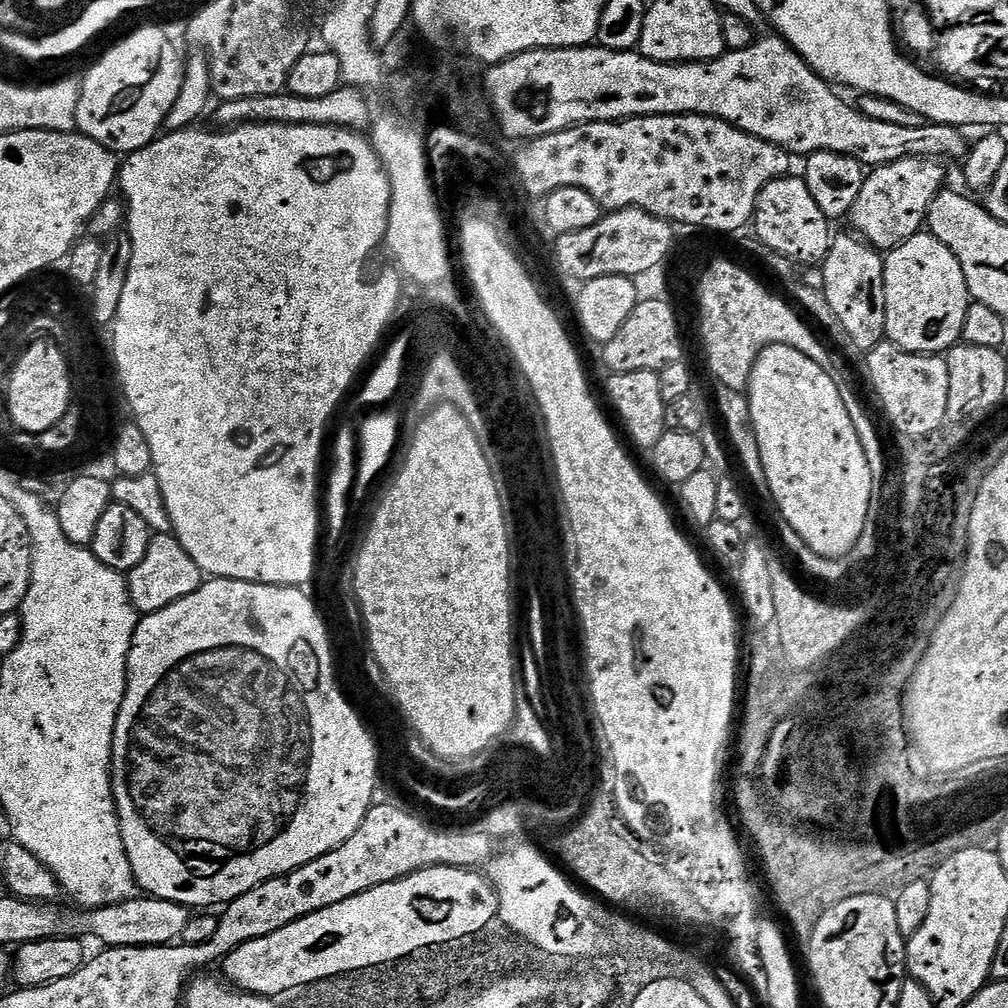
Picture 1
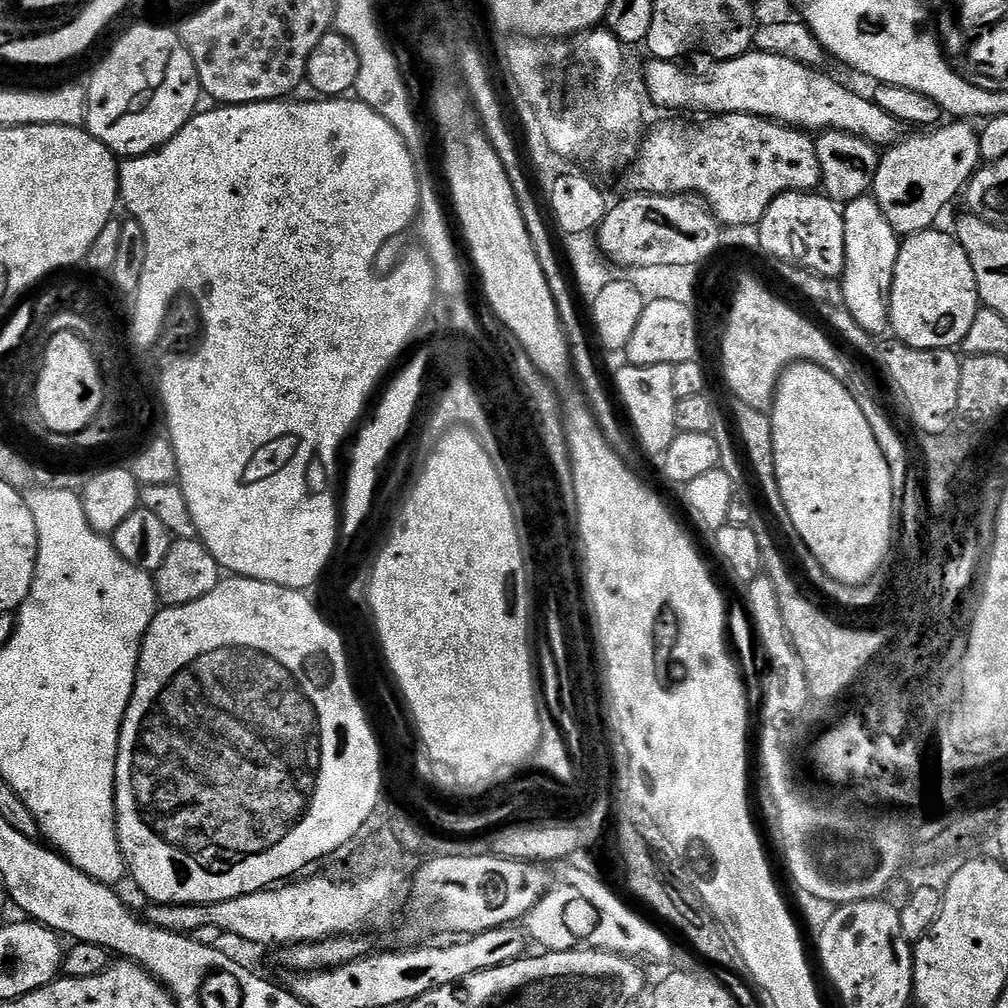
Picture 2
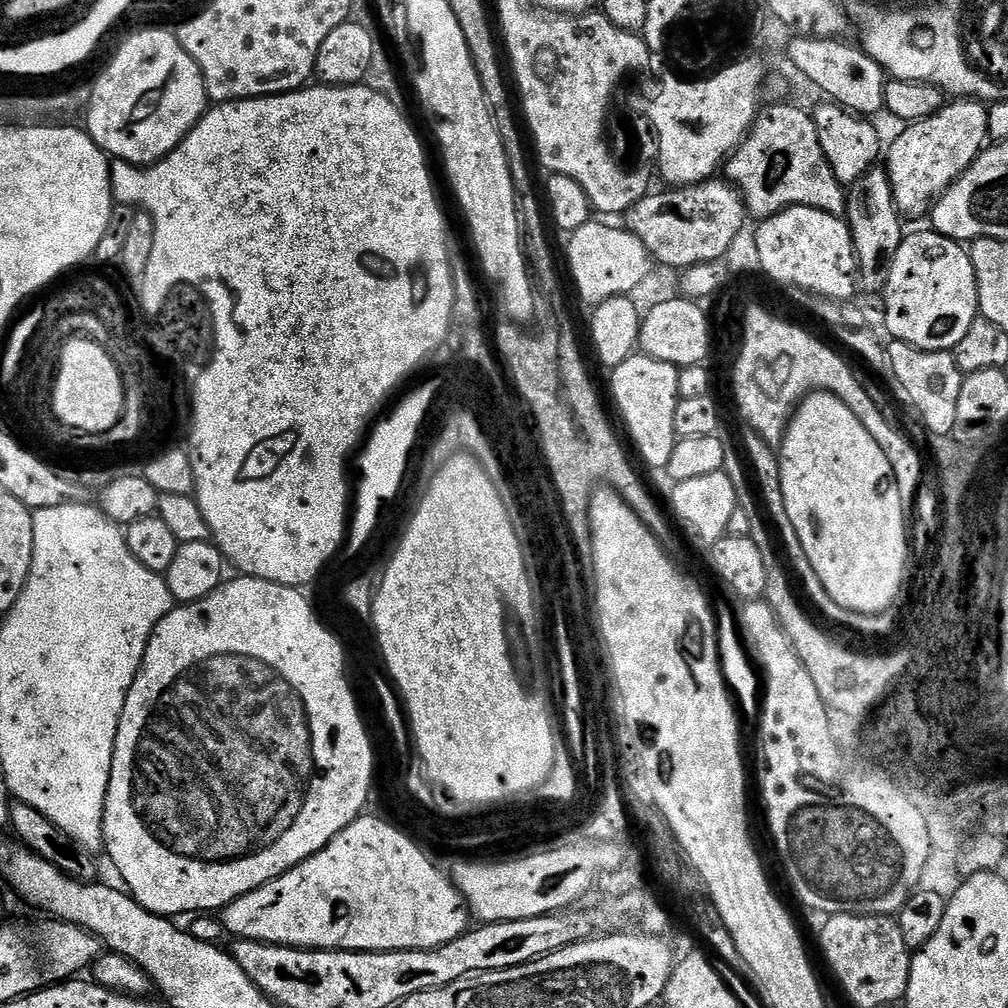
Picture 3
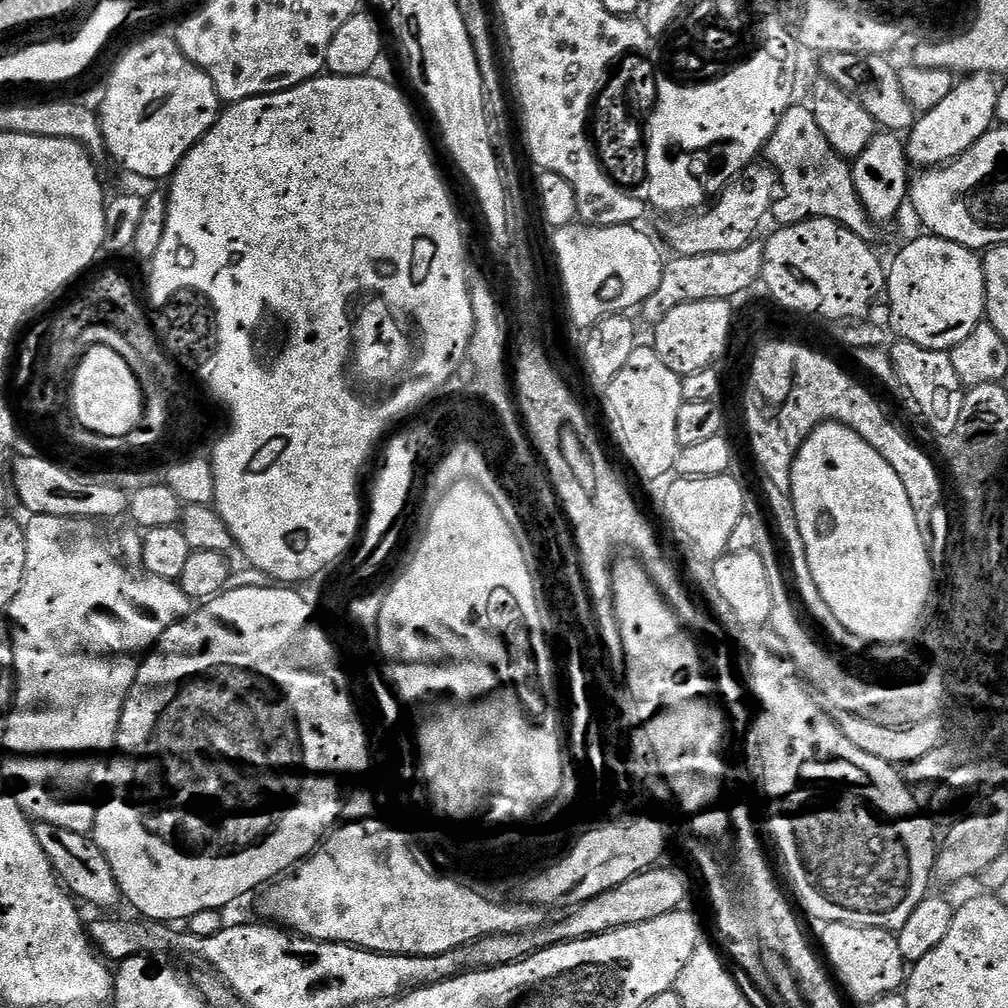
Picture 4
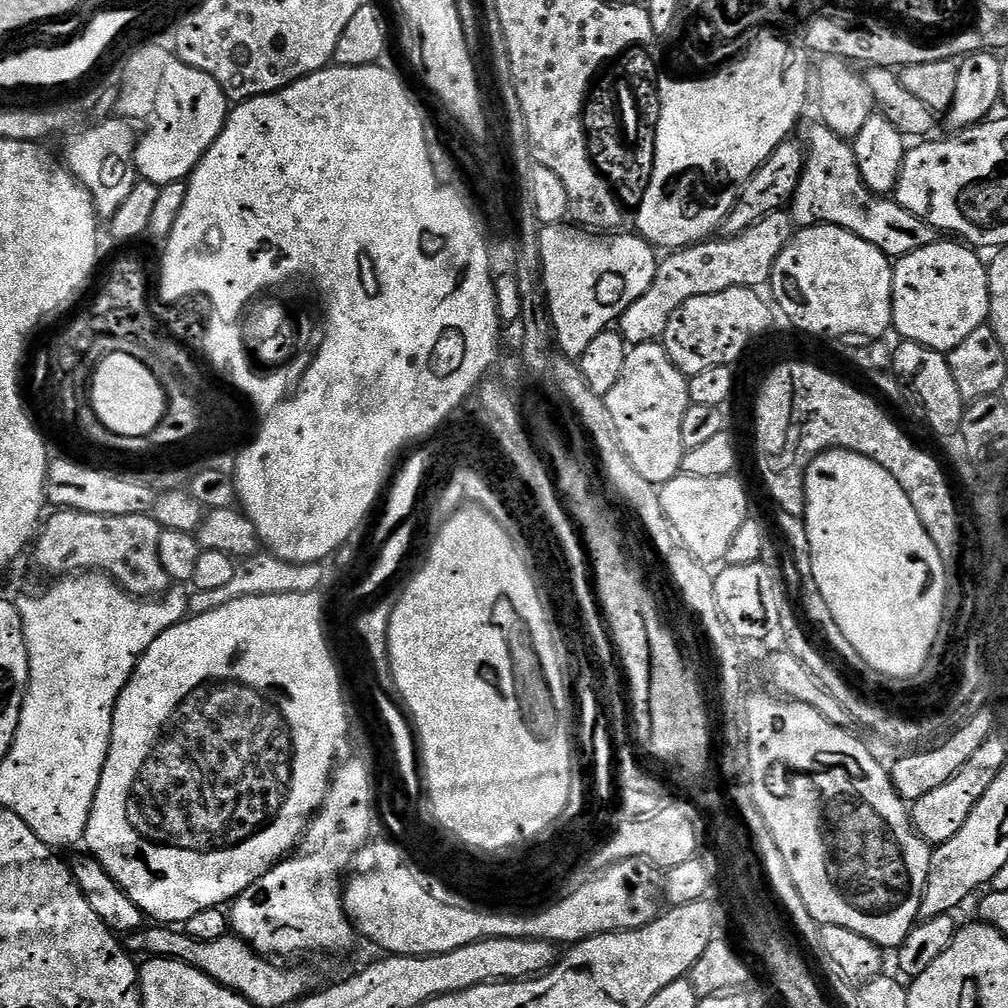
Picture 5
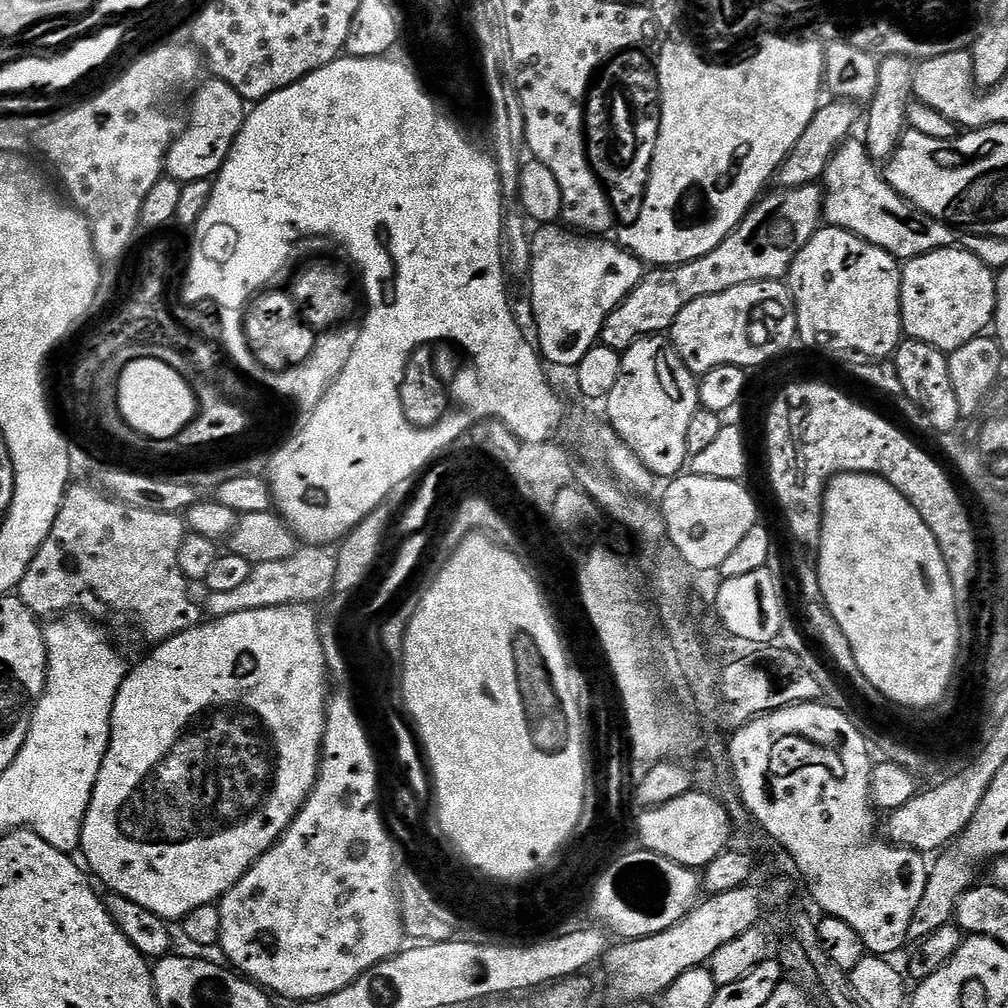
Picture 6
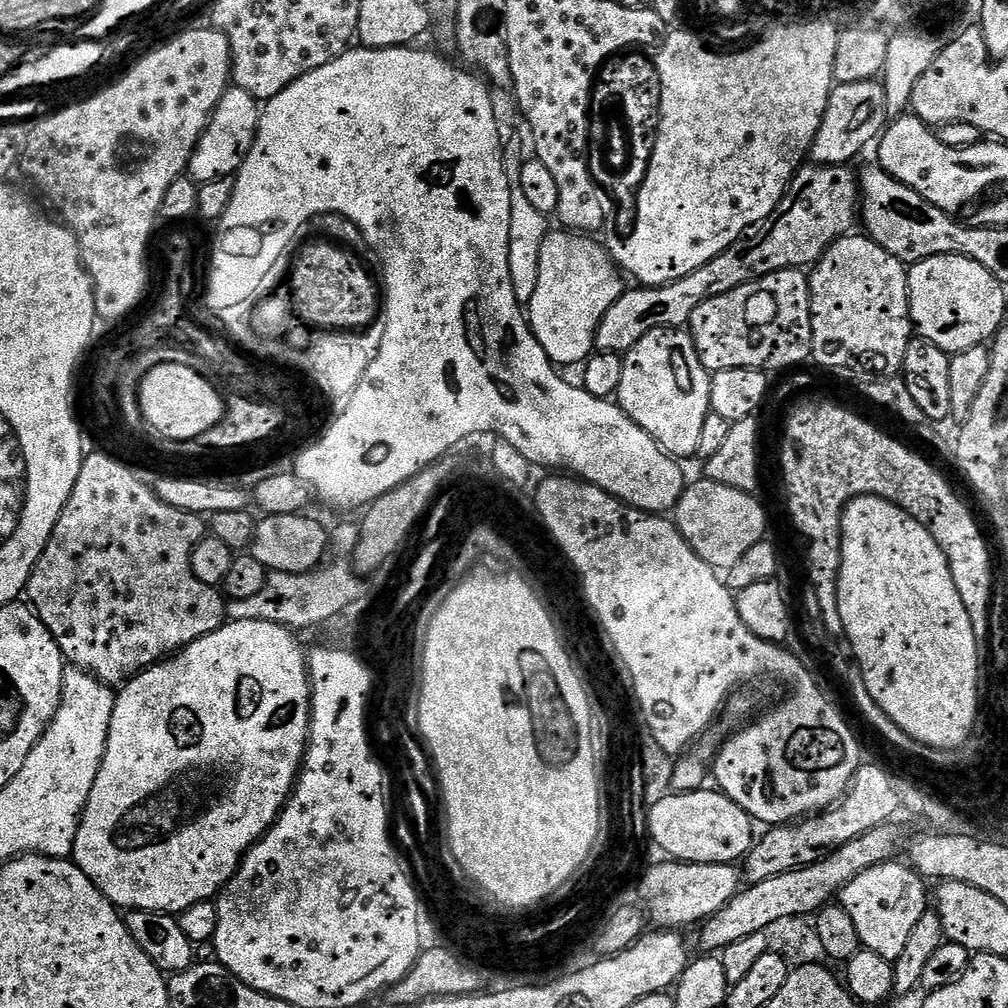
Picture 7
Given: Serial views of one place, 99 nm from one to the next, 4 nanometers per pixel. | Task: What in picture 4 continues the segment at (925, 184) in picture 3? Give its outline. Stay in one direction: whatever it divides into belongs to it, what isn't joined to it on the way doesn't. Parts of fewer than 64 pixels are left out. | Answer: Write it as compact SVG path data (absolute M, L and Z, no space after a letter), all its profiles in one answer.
M972 74L961 79L934 106L934 110L923 113L912 125L906 136L906 153L909 165L917 169L927 170L937 166L943 166L950 160L956 159L978 138L991 132L997 123L996 107L998 106L998 84L995 84L993 77L988 74Z

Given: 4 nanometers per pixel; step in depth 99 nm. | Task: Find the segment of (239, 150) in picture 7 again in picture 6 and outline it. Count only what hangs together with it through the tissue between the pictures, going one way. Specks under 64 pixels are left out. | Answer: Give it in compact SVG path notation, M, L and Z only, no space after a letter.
M215 78L206 80L195 89L196 109L192 112L192 121L189 122L188 129L185 132L183 129L173 140L166 157L167 175L179 184L189 184L195 180L212 180L226 162L236 141L236 135L244 124L245 100L226 82Z

